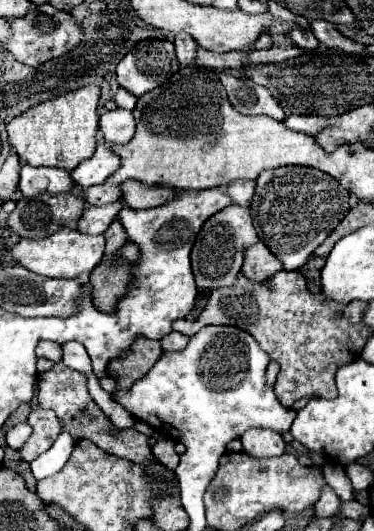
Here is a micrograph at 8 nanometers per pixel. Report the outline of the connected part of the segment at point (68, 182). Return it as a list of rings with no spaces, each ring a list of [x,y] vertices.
[[[24,164],[20,170],[20,192],[26,198],[34,198],[40,192],[50,192],[50,194],[60,194],[60,192],[72,192],[76,182],[72,180],[72,174],[62,168],[34,168],[30,164]]]

